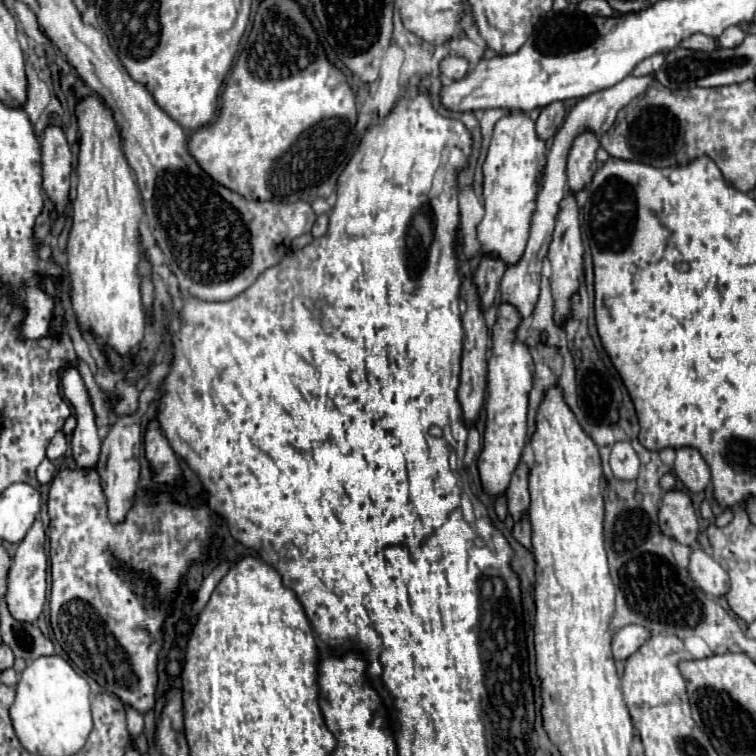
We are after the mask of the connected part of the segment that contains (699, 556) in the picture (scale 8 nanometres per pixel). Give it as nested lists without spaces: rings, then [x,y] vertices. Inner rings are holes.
[[[700,546],[692,548],[688,570],[690,576],[696,580],[696,584],[712,596],[724,596],[730,588],[724,568],[712,556],[708,556]]]

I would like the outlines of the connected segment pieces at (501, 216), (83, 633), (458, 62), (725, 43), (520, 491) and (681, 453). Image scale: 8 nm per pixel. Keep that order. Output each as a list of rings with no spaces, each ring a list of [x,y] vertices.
[[[510,112],[508,116],[500,118],[494,126],[494,136],[488,148],[488,156],[482,164],[484,172],[484,206],[486,214],[484,220],[478,224],[478,240],[482,242],[482,252],[490,252],[492,256],[502,258],[506,264],[516,264],[522,258],[524,246],[530,234],[530,220],[536,210],[536,200],[540,192],[540,178],[546,166],[546,142],[538,138],[534,120],[524,112]]]
[[[60,470],[54,476],[48,494],[52,564],[50,624],[54,636],[84,674],[138,712],[146,712],[154,706],[162,622],[170,602],[190,564],[206,558],[204,544],[212,536],[208,506],[192,508],[190,504],[180,506],[168,496],[158,496],[156,500],[148,500],[148,496],[150,494],[138,496],[126,520],[114,526],[106,516],[106,498],[94,470]]]
[[[448,54],[442,62],[440,62],[440,72],[448,78],[448,80],[460,80],[466,72],[468,72],[468,60],[456,54]]]
[[[730,26],[718,38],[718,46],[720,48],[736,48],[738,44],[742,44],[744,38],[746,38],[746,30],[742,26]]]
[[[520,460],[516,470],[512,472],[512,480],[506,488],[506,498],[508,498],[508,510],[514,520],[518,520],[518,516],[522,516],[522,512],[530,506],[528,466],[524,464],[524,460]]]
[[[694,448],[676,450],[674,472],[690,492],[702,492],[710,482],[710,468]]]

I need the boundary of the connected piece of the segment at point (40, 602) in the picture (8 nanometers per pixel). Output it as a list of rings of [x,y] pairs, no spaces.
[[[36,520],[32,524],[32,528],[28,530],[28,534],[24,536],[24,540],[18,544],[18,550],[12,558],[12,570],[8,576],[8,594],[6,594],[6,602],[10,608],[10,614],[18,620],[18,622],[34,622],[44,606],[46,600],[46,554],[44,554],[44,528],[42,524]]]

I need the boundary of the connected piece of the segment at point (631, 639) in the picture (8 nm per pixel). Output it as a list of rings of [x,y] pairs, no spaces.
[[[630,624],[622,630],[618,630],[612,638],[612,652],[616,660],[626,660],[630,654],[634,654],[648,638],[650,638],[650,630],[640,626],[640,624]]]

